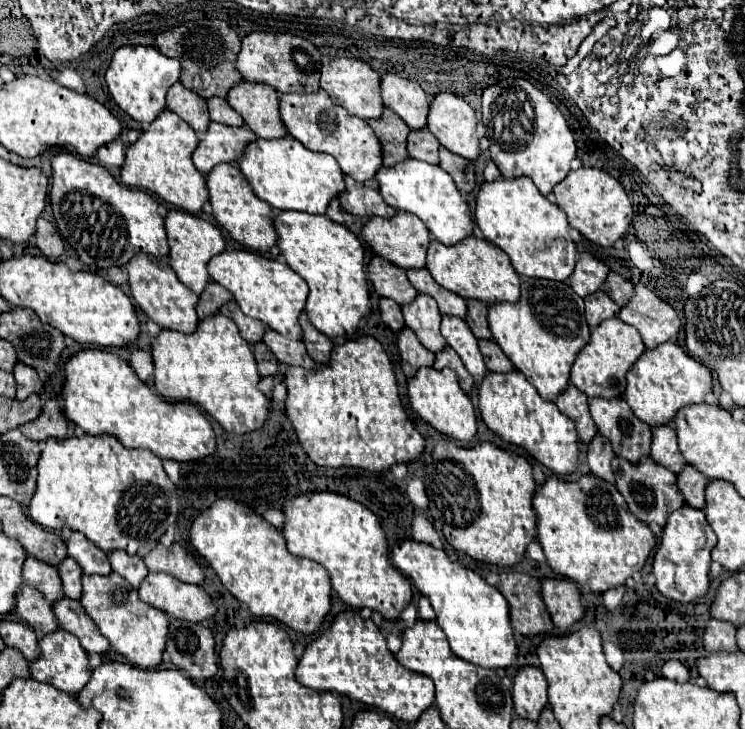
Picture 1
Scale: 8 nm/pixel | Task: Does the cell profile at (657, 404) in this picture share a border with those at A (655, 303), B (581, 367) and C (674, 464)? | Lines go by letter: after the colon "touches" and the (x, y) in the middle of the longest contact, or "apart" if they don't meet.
A: touches (661, 344)
B: touches (628, 371)
C: touches (662, 425)

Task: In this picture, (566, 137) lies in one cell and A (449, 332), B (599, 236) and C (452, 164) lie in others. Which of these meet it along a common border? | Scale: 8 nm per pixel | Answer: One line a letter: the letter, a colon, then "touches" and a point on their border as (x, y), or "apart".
A: apart
B: touches (560, 181)
C: apart

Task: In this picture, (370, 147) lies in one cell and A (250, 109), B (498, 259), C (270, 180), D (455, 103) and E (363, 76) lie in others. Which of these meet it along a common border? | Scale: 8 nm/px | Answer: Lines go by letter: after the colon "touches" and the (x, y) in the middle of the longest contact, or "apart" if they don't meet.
A: touches (281, 116)
B: apart
C: touches (318, 152)
D: apart
E: touches (343, 106)

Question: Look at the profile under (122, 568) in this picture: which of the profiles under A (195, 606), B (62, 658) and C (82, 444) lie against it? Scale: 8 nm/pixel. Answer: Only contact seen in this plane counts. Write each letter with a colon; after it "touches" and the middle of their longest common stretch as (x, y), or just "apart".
A: touches (142, 581)
B: apart
C: touches (122, 550)

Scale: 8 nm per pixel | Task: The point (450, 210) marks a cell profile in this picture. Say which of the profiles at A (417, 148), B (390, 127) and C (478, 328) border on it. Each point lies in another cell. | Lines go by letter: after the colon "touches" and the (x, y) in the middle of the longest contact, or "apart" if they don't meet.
A: touches (424, 161)
B: touches (396, 163)
C: apart

